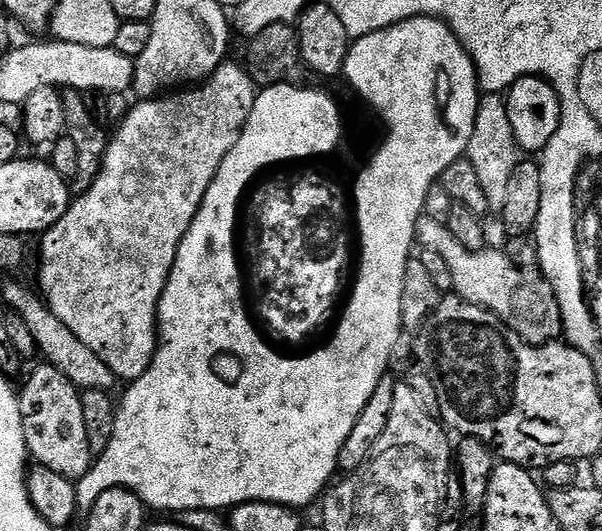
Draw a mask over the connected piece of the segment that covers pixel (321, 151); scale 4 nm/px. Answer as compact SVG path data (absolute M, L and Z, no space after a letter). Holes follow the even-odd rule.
M411 17L398 22L394 27L386 27L382 31L374 31L365 37L355 38L348 50L348 58L344 64L342 77L343 80L346 79L352 84L353 91L373 109L372 118L369 119L368 125L372 129L381 129L384 132L384 138L373 147L372 154L368 157L367 151L360 149L359 139L348 130L348 125L344 122L343 115L340 114L340 105L334 98L327 97L326 94L319 93L316 89L308 89L309 87L299 85L269 85L257 92L256 102L250 111L250 119L246 119L242 135L238 139L238 143L234 143L234 151L230 151L230 155L226 155L226 159L222 159L222 167L218 167L218 175L214 175L214 179L206 191L206 199L202 199L202 207L198 211L194 223L190 223L190 231L186 231L186 235L178 247L178 255L174 259L174 267L170 271L170 279L162 291L162 299L160 300L158 340L154 359L148 370L137 381L131 382L125 388L128 390L125 391L124 398L119 398L114 419L114 435L110 439L110 447L106 447L106 451L93 460L92 470L86 475L82 475L82 479L76 482L76 494L82 503L94 502L98 499L98 495L102 495L102 491L118 488L129 489L137 493L149 510L169 509L172 515L186 512L188 509L228 511L247 501L265 501L275 505L301 507L300 505L310 504L315 497L317 500L324 490L329 488L330 482L333 480L331 477L337 476L338 455L342 451L342 443L346 443L346 435L350 435L350 431L354 431L354 423L358 423L358 415L362 415L362 407L366 407L366 403L370 403L370 395L374 395L374 387L378 387L385 380L384 372L387 371L388 364L392 361L392 352L395 351L396 344L400 341L400 324L405 324L406 321L402 315L402 283L406 279L406 263L414 253L412 247L414 248L416 240L416 224L420 222L424 213L426 195L430 191L430 187L439 182L446 167L450 167L450 163L454 163L459 157L467 154L470 135L474 132L474 119L482 96L472 57L462 47L462 43L456 38L450 26L438 17ZM367 157L368 162L365 163L364 170L360 173L360 161L366 160ZM356 184L360 184L360 221L364 221L364 273L360 273L360 281L356 281Z

